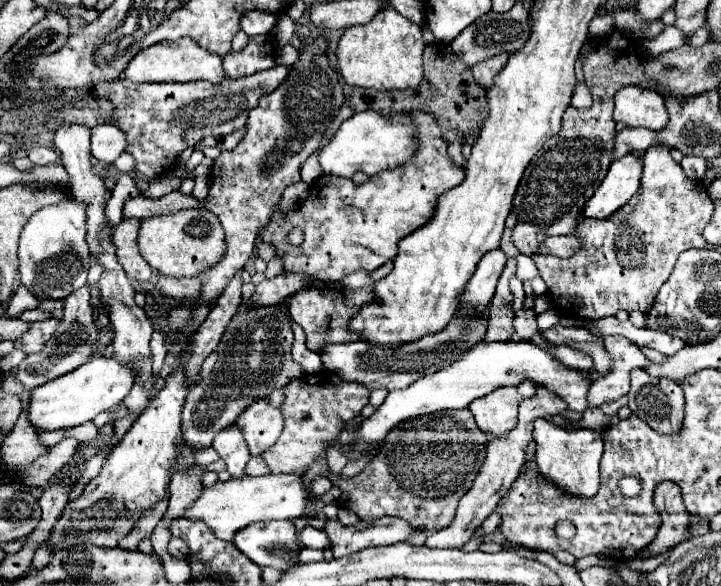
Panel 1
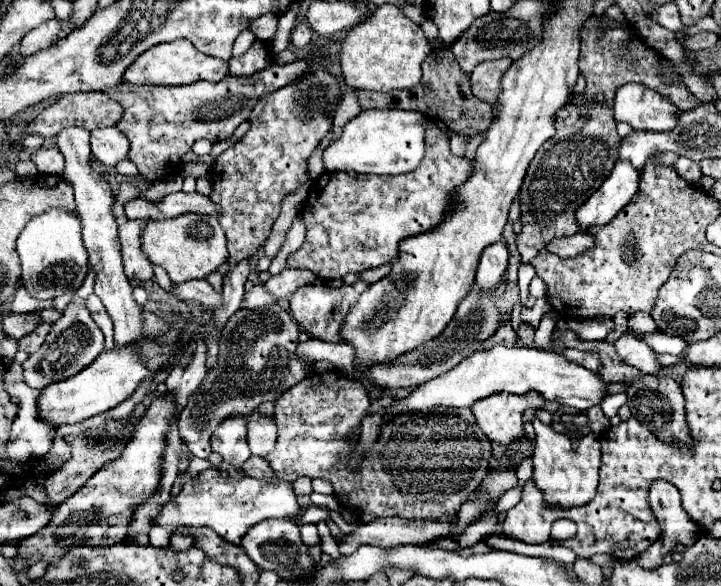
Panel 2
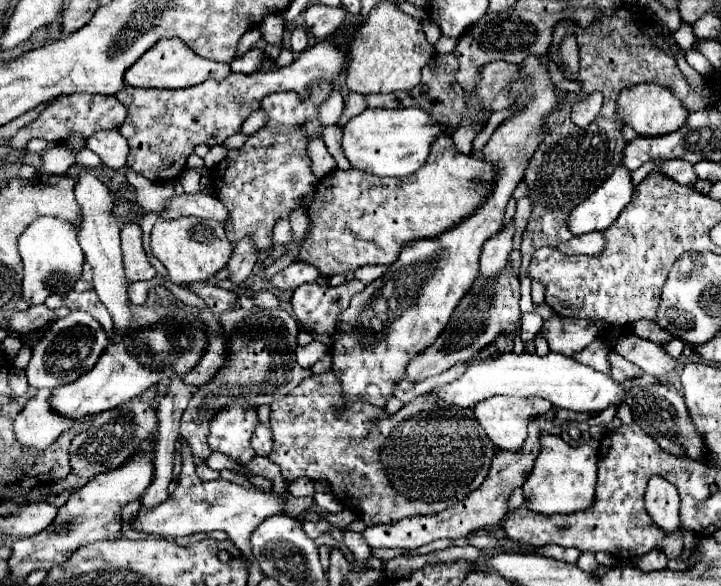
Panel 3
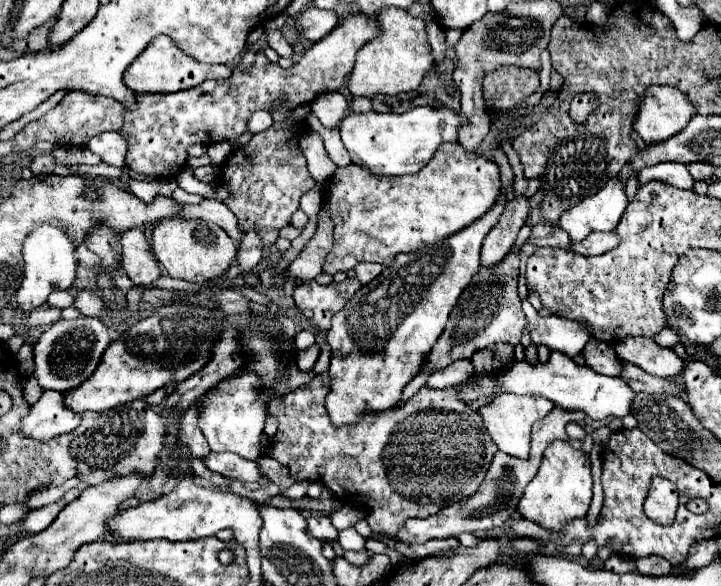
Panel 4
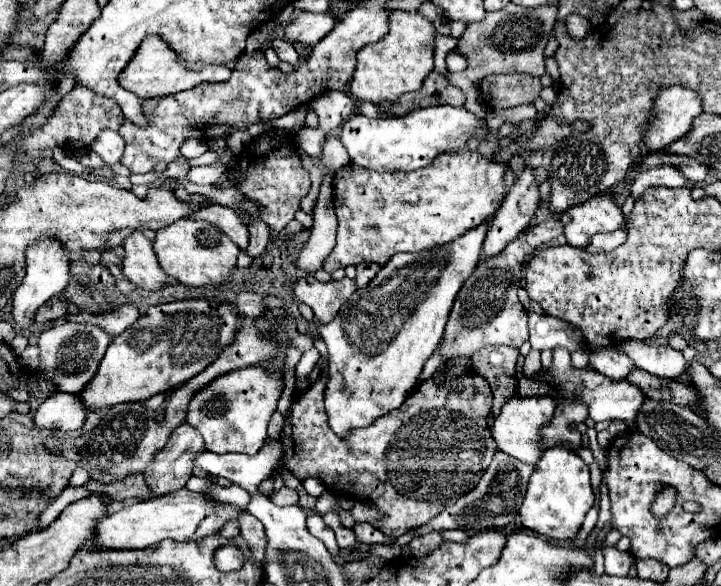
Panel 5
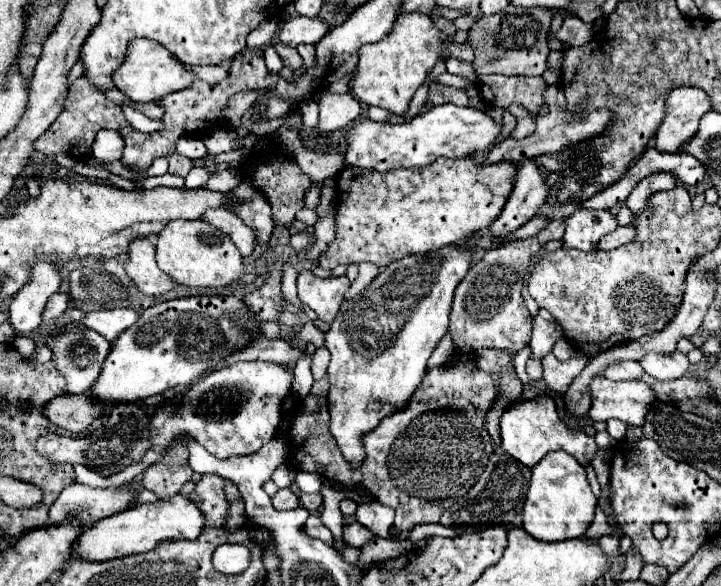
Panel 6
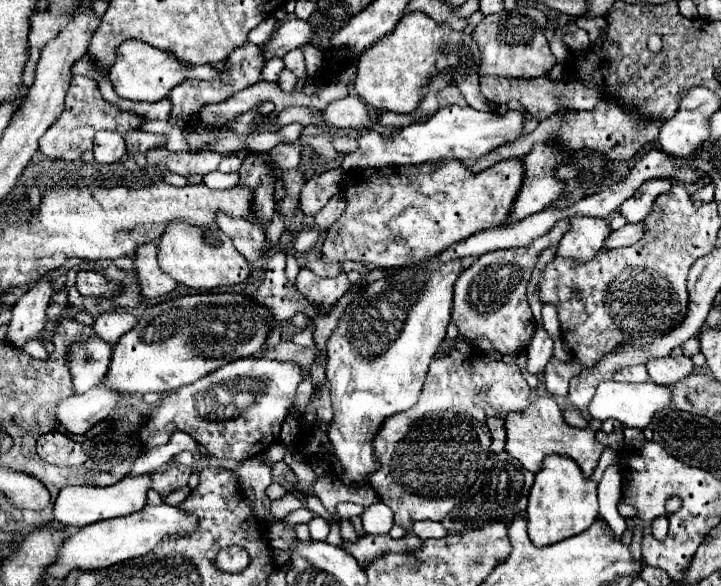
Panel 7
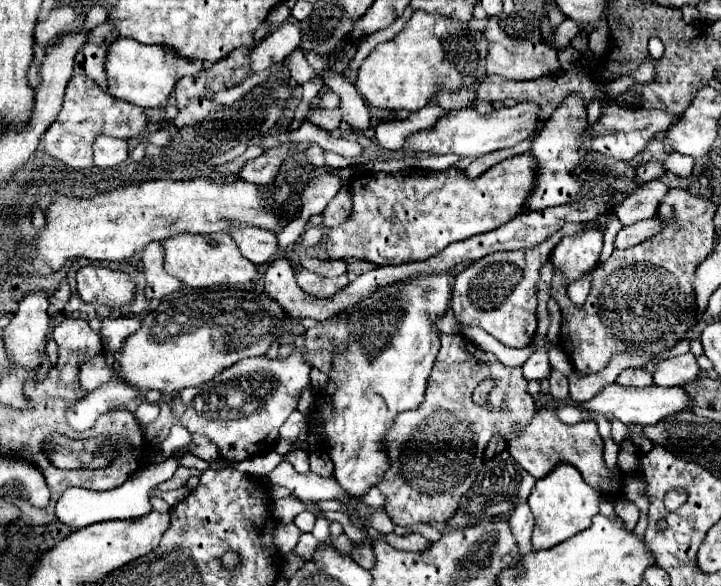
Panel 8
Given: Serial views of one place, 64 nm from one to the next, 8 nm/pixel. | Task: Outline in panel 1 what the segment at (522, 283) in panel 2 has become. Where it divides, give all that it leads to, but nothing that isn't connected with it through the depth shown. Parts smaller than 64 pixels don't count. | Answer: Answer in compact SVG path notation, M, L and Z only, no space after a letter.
M518 254L516 262L518 262L518 268L516 268L516 276L518 276L522 282L526 282L526 280L532 280L534 276L538 276L538 268L534 266L532 258L526 258L524 254Z

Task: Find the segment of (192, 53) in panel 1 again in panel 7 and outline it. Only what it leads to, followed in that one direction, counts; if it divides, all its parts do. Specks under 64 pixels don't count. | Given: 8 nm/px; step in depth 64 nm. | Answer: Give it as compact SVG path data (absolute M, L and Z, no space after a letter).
M124 40L116 50L116 60L108 70L110 82L120 98L134 100L134 102L160 102L164 100L170 90L180 84L180 80L186 78L198 78L198 80L210 80L216 78L220 72L212 66L190 66L180 62L174 54L164 52L160 48L154 48L150 44L138 42L138 40Z

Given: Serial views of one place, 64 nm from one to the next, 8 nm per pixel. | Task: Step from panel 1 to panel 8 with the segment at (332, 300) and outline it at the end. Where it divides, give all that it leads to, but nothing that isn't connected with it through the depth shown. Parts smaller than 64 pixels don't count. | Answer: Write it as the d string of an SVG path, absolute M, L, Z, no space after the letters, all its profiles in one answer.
M298 270L296 278L298 278L300 288L304 292L316 296L316 298L334 296L336 292L340 292L342 288L348 286L348 276L346 274L336 276L336 278L324 278L324 276L318 276L318 274L308 272L308 270Z

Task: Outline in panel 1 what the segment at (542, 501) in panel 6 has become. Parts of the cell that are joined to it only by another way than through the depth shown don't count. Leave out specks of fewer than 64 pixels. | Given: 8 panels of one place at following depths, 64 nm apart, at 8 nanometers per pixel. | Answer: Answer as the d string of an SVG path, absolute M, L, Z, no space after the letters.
M534 420L534 438L536 438L536 464L540 476L556 486L568 496L590 498L598 492L600 486L600 458L602 458L602 438L594 430L572 430L566 432L554 426L548 420Z

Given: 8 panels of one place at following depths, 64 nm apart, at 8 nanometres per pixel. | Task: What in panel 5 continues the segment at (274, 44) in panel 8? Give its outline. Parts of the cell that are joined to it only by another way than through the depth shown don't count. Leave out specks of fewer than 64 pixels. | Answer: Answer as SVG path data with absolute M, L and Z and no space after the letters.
M296 12L294 20L286 26L284 38L288 42L300 42L300 44L318 44L334 26L334 18L324 12L324 14L312 14L312 12Z

